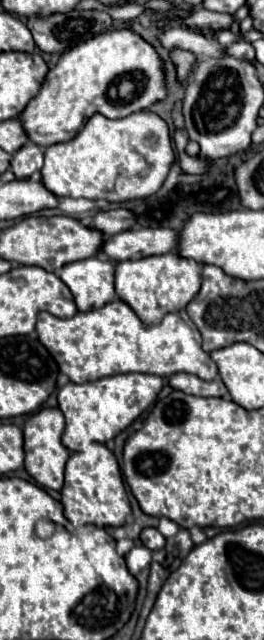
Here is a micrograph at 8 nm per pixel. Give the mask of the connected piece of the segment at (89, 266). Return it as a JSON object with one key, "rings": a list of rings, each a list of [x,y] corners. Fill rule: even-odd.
{"rings":[[[89,257],[67,263],[59,271],[61,281],[71,289],[79,311],[93,311],[117,299],[115,265],[105,257]]]}

